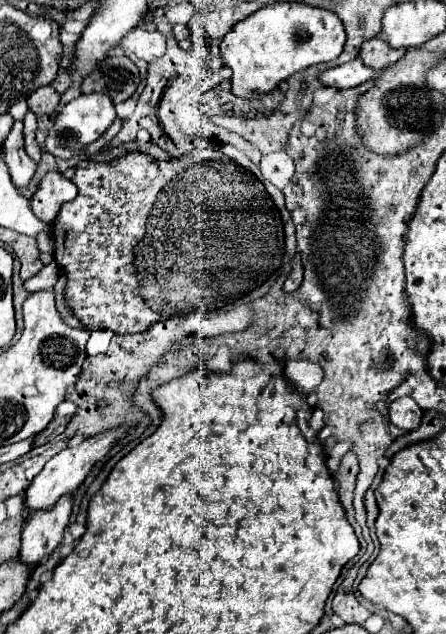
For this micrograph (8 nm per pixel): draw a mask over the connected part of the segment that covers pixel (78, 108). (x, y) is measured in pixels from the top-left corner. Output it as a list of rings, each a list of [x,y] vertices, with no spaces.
[[[81,94],[79,98],[61,106],[55,114],[53,128],[45,140],[45,150],[55,158],[73,158],[75,154],[81,154],[87,144],[95,142],[113,124],[115,118],[115,104],[107,94]]]

